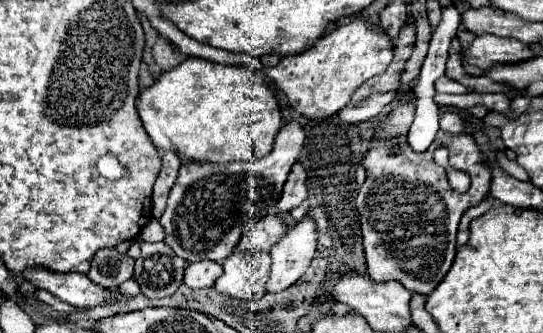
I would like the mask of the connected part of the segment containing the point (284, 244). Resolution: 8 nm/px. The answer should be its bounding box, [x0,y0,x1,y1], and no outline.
[266,214,316,294]

